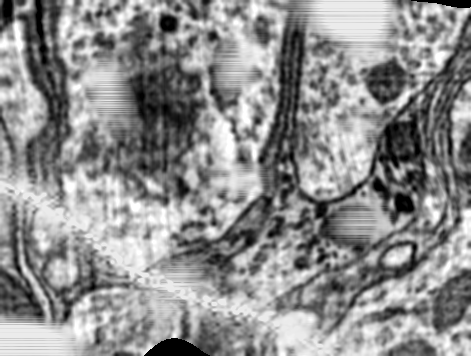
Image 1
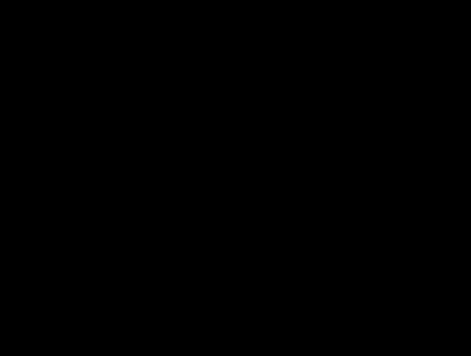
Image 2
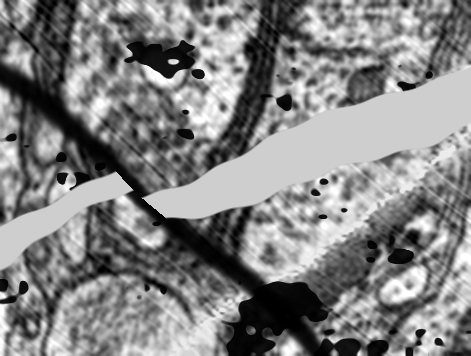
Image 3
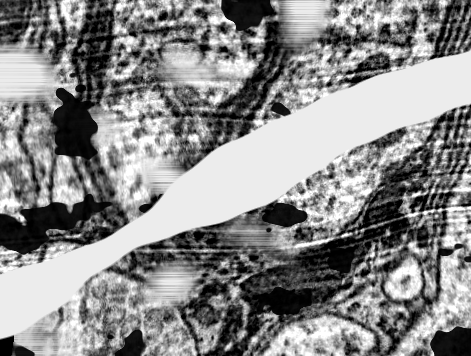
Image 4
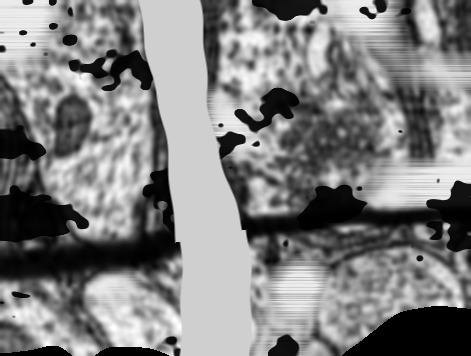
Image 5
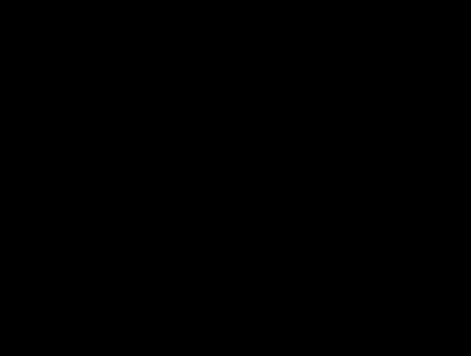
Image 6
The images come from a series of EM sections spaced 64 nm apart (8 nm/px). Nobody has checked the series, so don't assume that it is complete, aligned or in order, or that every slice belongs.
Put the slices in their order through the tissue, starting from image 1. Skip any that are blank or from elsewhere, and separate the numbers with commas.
1, 5, 3, 4

